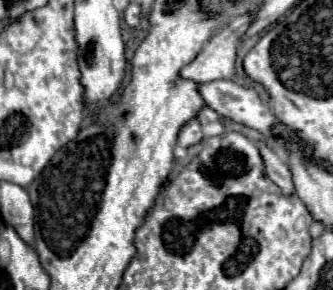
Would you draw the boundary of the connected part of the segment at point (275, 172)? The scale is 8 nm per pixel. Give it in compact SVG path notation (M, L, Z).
M258 142L258 150L262 154L264 166L266 166L266 174L272 182L276 182L276 186L280 186L284 190L284 194L292 194L294 186L292 186L292 174L288 164L282 160L282 156L278 156L266 142Z

